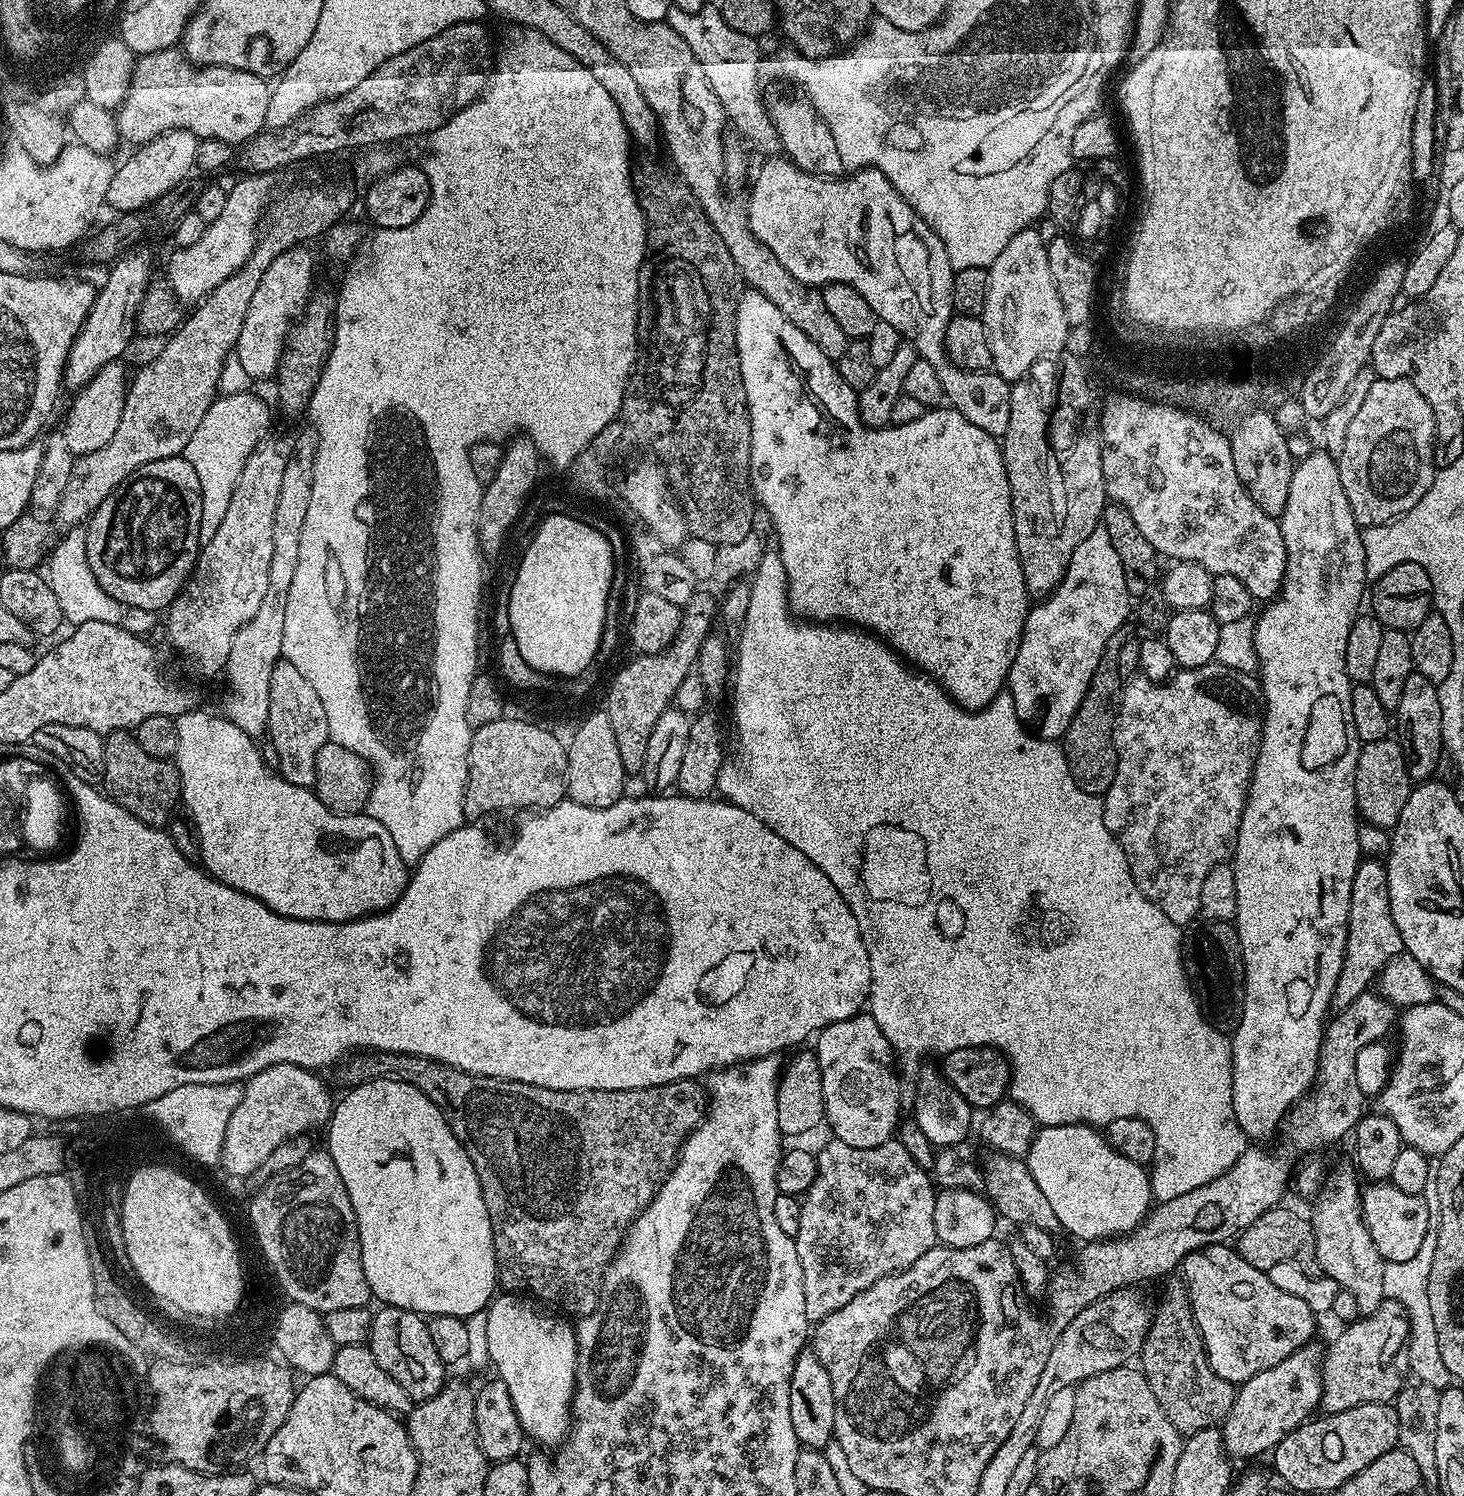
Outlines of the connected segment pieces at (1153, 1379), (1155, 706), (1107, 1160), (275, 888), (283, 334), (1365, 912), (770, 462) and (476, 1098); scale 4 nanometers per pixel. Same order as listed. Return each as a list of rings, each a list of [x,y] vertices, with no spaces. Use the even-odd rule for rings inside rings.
[[[1180,1278],[1171,1280],[1167,1281],[1169,1284],[1160,1296],[1160,1305],[1155,1305],[1152,1325],[1148,1327],[1138,1364],[1166,1418],[1170,1418],[1182,1434],[1191,1434],[1203,1428],[1217,1427],[1231,1410],[1237,1389],[1226,1382],[1226,1378],[1218,1378],[1210,1366],[1196,1319],[1192,1316],[1187,1283]]]
[[[1219,662],[1177,671],[1175,675],[1163,683],[1151,681],[1143,674],[1133,675],[1129,680],[1132,681],[1129,684],[1127,681],[1123,685],[1118,697],[1116,733],[1114,734],[1116,773],[1114,774],[1114,782],[1110,782],[1107,792],[1102,796],[1104,821],[1126,854],[1130,874],[1134,878],[1138,890],[1142,890],[1146,899],[1158,905],[1162,914],[1166,914],[1166,918],[1170,918],[1170,922],[1174,922],[1178,926],[1188,926],[1197,919],[1200,910],[1199,895],[1207,872],[1217,864],[1227,861],[1236,843],[1244,802],[1248,798],[1248,786],[1252,782],[1252,767],[1256,761],[1256,750],[1260,746],[1262,689],[1259,679],[1251,671],[1239,672],[1233,668],[1227,668],[1225,664]]]
[[[1093,1125],[1041,1127],[1027,1152],[1026,1163],[1034,1182],[1038,1182],[1038,1190],[1049,1200],[1061,1229],[1077,1236],[1080,1242],[1103,1242],[1135,1232],[1153,1207],[1152,1182],[1145,1165],[1130,1162],[1130,1158],[1118,1154],[1118,1150],[1108,1144],[1107,1135]]]
[[[193,710],[183,712],[175,717],[178,730],[178,746],[174,763],[177,772],[180,773],[180,787],[182,789],[182,804],[193,823],[196,824],[198,838],[200,839],[199,863],[208,875],[222,881],[226,886],[234,890],[244,892],[248,896],[258,898],[270,910],[274,910],[283,916],[298,918],[299,920],[317,920],[318,922],[330,922],[341,924],[347,920],[358,920],[361,916],[370,916],[377,912],[387,912],[404,893],[410,875],[409,865],[404,863],[402,854],[398,854],[398,846],[394,846],[394,838],[390,838],[390,830],[382,826],[373,816],[357,814],[354,816],[339,816],[334,814],[326,805],[316,797],[312,788],[294,786],[286,782],[279,771],[268,769],[266,761],[260,757],[256,749],[257,741],[246,735],[234,722],[230,722],[223,715],[211,716],[208,712]]]
[[[293,246],[270,262],[266,274],[262,274],[258,290],[254,290],[254,298],[250,298],[246,322],[242,322],[242,334],[238,334],[234,358],[242,362],[246,374],[254,382],[260,382],[267,376],[268,379],[275,377],[276,371],[280,369],[280,355],[284,353],[288,334],[314,295],[312,275],[316,272],[316,264],[311,254],[300,247]]]
[[[1365,859],[1354,874],[1348,911],[1348,941],[1344,951],[1342,970],[1334,986],[1331,1007],[1339,1010],[1350,1006],[1354,998],[1369,991],[1371,984],[1368,983],[1371,980],[1373,983],[1379,977],[1384,964],[1393,960],[1395,956],[1399,956],[1403,951],[1402,934],[1398,932],[1398,926],[1394,926],[1394,918],[1390,910],[1388,869],[1379,859]]]
[[[755,290],[745,293],[736,302],[736,353],[740,359],[740,373],[752,423],[748,478],[752,482],[755,503],[763,511],[764,508],[768,511],[776,527],[776,540],[780,543],[779,567],[786,581],[789,605],[795,609],[804,608],[815,621],[847,622],[883,638],[909,665],[939,682],[957,704],[969,710],[983,708],[1005,687],[1030,607],[1030,593],[1016,549],[1010,482],[997,437],[986,434],[986,430],[978,430],[974,422],[951,406],[937,406],[925,411],[918,422],[868,428],[857,412],[858,392],[843,380],[833,357],[828,357],[825,349],[819,348],[802,329],[785,318],[782,310],[778,310],[778,306],[774,306],[774,302],[767,300],[762,293]]]
[[[395,1052],[360,1054],[349,1059],[340,1070],[340,1080],[344,1086],[355,1086],[366,1080],[397,1076],[407,1084],[412,1084],[418,1090],[425,1092],[430,1098],[430,1102],[437,1104],[440,1112],[446,1118],[450,1130],[466,1150],[470,1162],[474,1162],[474,1170],[480,1179],[482,1198],[486,1202],[486,1210],[490,1214],[492,1245],[496,1251],[495,1275],[500,1276],[500,1284],[504,1287],[501,1289],[505,1293],[523,1294],[528,1298],[537,1296],[538,1299],[545,1300],[546,1303],[553,1304],[556,1308],[561,1308],[561,1310],[556,1309],[561,1313],[569,1312],[569,1314],[564,1314],[572,1318],[588,1316],[596,1309],[596,1305],[600,1302],[600,1285],[604,1283],[604,1271],[612,1265],[616,1251],[619,1250],[620,1244],[624,1240],[624,1233],[628,1231],[628,1227],[636,1219],[636,1215],[651,1202],[652,1195],[656,1192],[662,1179],[662,1173],[665,1171],[664,1160],[672,1162],[677,1159],[680,1145],[700,1125],[706,1115],[706,1092],[701,1085],[700,1088],[696,1085],[699,1083],[695,1079],[675,1080],[669,1084],[635,1088],[634,1090],[618,1090],[617,1092],[567,1092],[513,1080],[494,1080],[489,1076],[471,1076],[468,1072],[460,1072],[456,1068],[449,1068],[446,1064],[423,1060],[420,1056],[397,1056]]]

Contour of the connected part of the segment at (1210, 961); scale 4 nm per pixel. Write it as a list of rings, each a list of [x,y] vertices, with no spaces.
[[[1227,920],[1197,923],[1187,929],[1182,951],[1184,970],[1200,1002],[1200,1011],[1213,1025],[1235,1025],[1244,1009],[1244,955],[1235,927]]]

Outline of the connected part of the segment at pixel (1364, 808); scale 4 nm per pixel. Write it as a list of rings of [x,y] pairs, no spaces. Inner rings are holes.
[[[1392,738],[1364,744],[1356,767],[1356,806],[1359,815],[1369,825],[1385,830],[1396,827],[1402,814],[1402,806],[1406,806],[1406,798],[1414,787],[1408,775],[1406,752],[1403,747],[1401,748],[1392,741]]]

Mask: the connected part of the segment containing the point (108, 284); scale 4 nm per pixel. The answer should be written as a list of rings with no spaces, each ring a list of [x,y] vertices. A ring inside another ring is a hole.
[[[136,250],[125,254],[107,269],[104,285],[99,285],[96,301],[74,338],[68,361],[64,364],[64,384],[79,390],[96,377],[103,368],[121,359],[134,333],[134,321],[149,284],[153,283],[152,260],[146,253]],[[136,252],[136,253],[135,253]],[[133,254],[133,256],[131,256]]]

